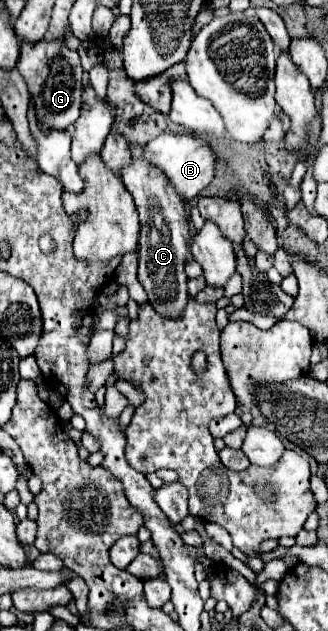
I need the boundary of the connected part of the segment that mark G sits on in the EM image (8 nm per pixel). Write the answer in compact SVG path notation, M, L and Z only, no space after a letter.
M41 40L39 44L21 44L21 56L17 62L17 70L21 72L29 88L29 94L35 106L35 116L43 132L67 130L67 126L71 126L79 118L81 102L83 102L81 100L83 68L81 68L77 50L69 50L57 40L51 40L51 42Z

